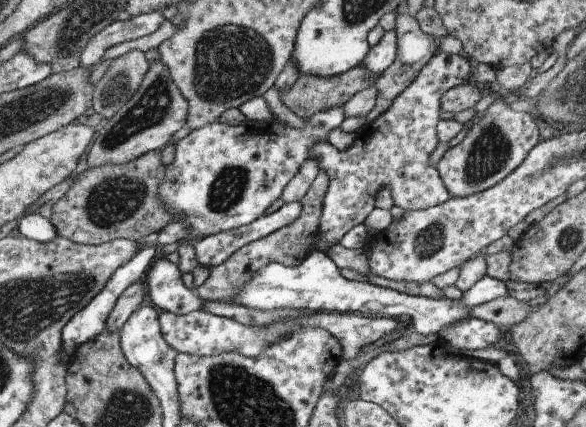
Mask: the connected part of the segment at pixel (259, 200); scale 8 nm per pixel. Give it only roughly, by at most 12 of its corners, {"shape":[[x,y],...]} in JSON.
{"shape":[[216,121],[175,142],[158,197],[194,239],[264,215],[340,127]]}

